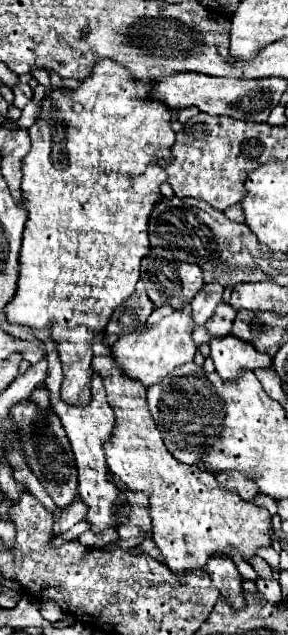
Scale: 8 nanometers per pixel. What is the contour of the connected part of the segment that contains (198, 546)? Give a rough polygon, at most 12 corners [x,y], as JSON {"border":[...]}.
{"border":[[104,334],[94,372],[116,414],[106,462],[150,500],[174,576],[272,546],[270,512],[178,462],[120,378]]}

